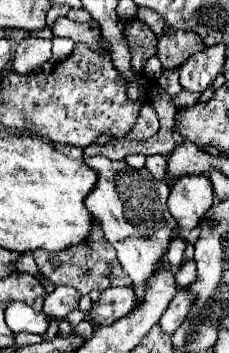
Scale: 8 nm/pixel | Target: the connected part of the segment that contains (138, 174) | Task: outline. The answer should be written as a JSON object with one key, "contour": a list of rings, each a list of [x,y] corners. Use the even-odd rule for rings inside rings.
{"contour":[[[97,155],[85,157],[85,163],[99,175],[95,189],[85,199],[85,205],[105,231],[107,241],[117,249],[119,263],[133,281],[131,287],[135,291],[135,301],[141,303],[145,299],[149,277],[161,269],[169,243],[177,237],[175,231],[179,231],[177,221],[167,211],[169,187],[165,181],[153,179],[145,167],[133,169],[125,161],[111,161]]]}

